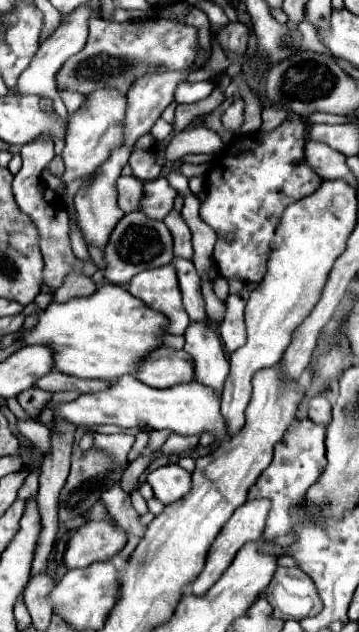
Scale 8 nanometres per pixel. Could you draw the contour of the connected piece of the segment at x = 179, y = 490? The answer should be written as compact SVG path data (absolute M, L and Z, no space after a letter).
M179 465L159 467L147 475L147 481L153 487L155 497L165 505L179 501L191 491L191 473Z

